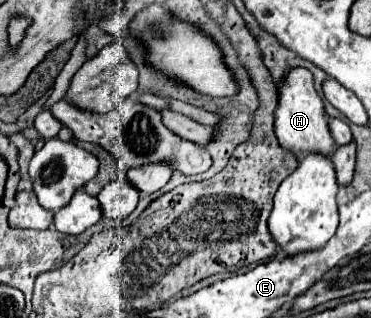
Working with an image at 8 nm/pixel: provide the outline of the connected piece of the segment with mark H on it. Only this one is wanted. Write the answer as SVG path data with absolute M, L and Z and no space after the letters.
M291 69L285 75L285 81L279 85L279 101L275 109L275 135L281 143L281 147L291 149L295 153L307 151L307 153L323 153L331 155L337 147L329 133L327 119L323 119L323 101L317 95L313 87L313 75L309 69Z

